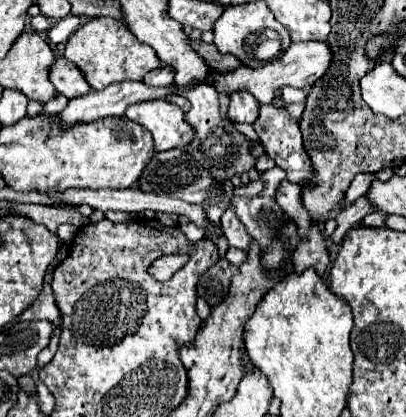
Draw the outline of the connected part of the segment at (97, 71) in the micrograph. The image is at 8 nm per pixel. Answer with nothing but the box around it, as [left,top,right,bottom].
[65,17,161,91]

